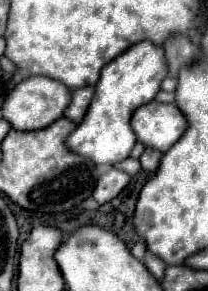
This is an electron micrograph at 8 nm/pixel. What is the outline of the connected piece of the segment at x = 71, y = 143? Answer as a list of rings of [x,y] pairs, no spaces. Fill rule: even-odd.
[[[141,42],[139,46],[131,46],[127,54],[121,54],[113,62],[109,62],[101,70],[101,78],[95,86],[93,102],[85,114],[85,118],[77,124],[77,128],[67,136],[67,148],[93,164],[117,164],[129,158],[137,138],[131,128],[133,112],[151,102],[159,92],[163,78],[167,76],[167,66],[163,58],[163,50],[159,46],[151,46],[151,42]]]

